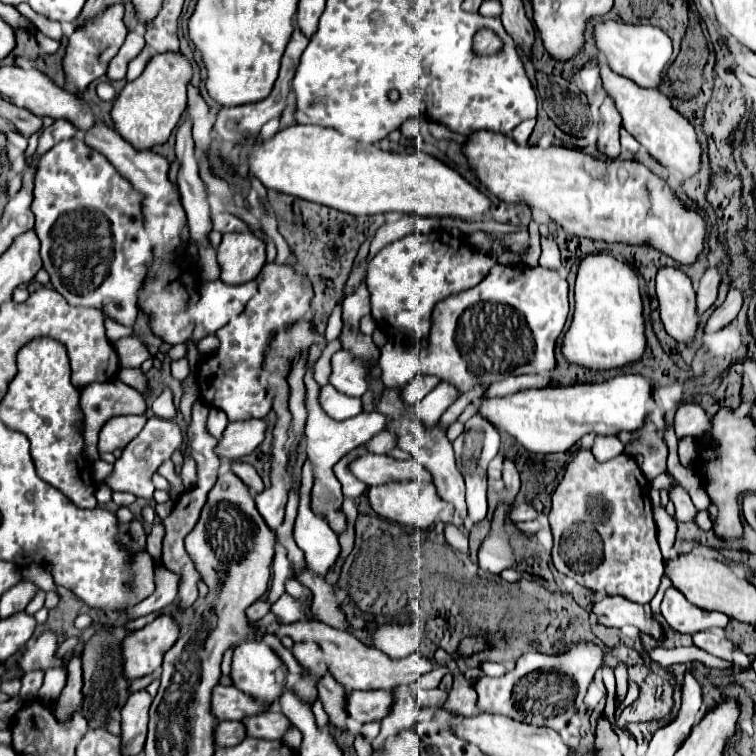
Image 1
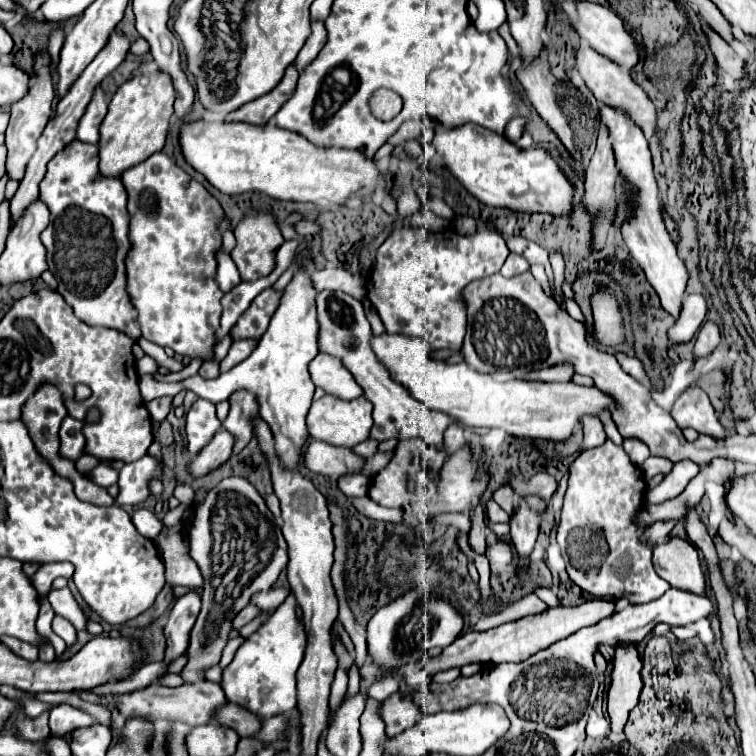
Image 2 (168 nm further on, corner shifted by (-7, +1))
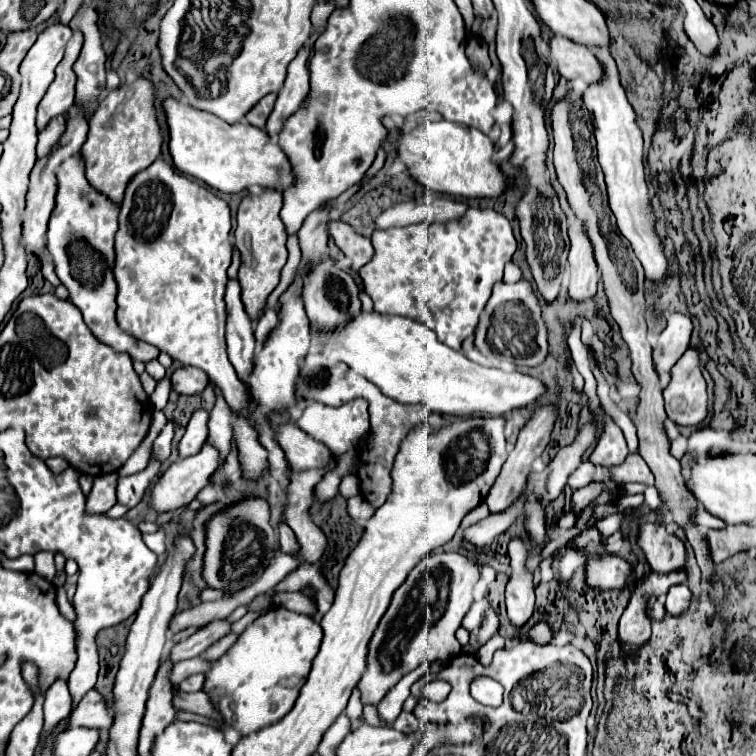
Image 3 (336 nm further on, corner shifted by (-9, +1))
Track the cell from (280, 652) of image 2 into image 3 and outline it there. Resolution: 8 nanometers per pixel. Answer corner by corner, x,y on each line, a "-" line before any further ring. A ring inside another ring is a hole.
281,606
271,608
267,614
259,616
255,622
251,622
237,638
237,642
211,664
211,668
205,672
205,684
203,692
207,692
213,708
221,714
223,722
231,728
235,728
239,734
247,736
251,732
261,730
263,726
279,722
295,704
301,686
305,684
309,676
311,662
315,654
319,652
321,644
321,626
305,614
297,614
291,610
285,610

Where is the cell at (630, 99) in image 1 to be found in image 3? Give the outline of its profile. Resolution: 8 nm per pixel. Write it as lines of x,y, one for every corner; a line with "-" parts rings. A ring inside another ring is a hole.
553,36
549,40
549,56
555,60
557,72
569,82
581,78
585,84
593,84
603,78
599,60
583,44
575,44
563,36

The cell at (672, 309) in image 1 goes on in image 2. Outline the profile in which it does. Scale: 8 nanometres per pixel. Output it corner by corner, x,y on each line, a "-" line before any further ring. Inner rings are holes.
603,106
601,108
601,124
605,124
609,128
609,132
611,132
613,150
615,150
615,158
617,158
617,166
619,166
621,178
627,182
629,188
633,188
637,192
637,198
633,200
633,208
631,208
631,218
621,228
623,240
625,240
631,256
643,268
647,280
651,282
651,286
659,294
661,306
673,318
677,318
681,314
681,304
683,304
683,298
685,298
685,288
687,288
689,272
687,272
683,260
677,256
677,248
671,242
671,238
669,238
669,234
667,234
667,230
663,226
661,198
659,198
657,182
653,178
653,164
651,164
649,144
647,144
643,132
641,132
641,128
635,126
619,110

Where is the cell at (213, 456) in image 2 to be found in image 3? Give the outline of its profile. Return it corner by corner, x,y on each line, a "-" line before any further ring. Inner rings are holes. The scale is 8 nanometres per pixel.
205,444
199,454
173,462
151,488
149,508
155,512
169,512
187,506
215,472
217,460
219,452

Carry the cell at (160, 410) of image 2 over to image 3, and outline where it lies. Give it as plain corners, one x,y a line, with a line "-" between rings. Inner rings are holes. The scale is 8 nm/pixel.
183,366
177,368
173,374
173,390
177,394
185,394
185,396
193,396
199,394
207,388
209,378
203,370
193,368
193,366

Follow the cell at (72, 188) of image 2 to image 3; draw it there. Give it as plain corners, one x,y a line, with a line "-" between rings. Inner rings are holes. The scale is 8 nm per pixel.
71,156
57,168
57,184
59,184
57,204
49,220
47,250
53,256
59,280
69,290
69,300
75,302
75,306
81,310
85,324
89,326
91,334
97,340
109,344
115,352
129,354
131,360
141,360
145,364
155,360
159,356
159,350
151,344
145,344
141,340
135,340
119,332
115,320
117,284
113,278
113,264
115,264
113,238
117,232
119,206
105,200
89,186
81,156

